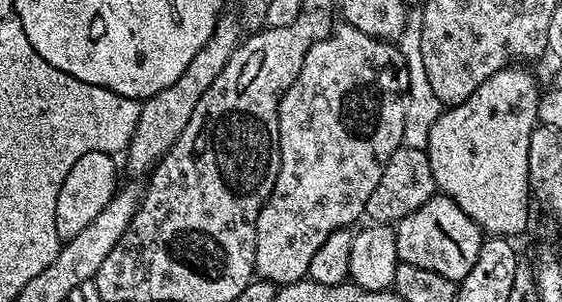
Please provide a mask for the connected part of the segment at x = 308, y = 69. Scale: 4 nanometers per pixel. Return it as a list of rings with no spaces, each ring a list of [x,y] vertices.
[[[347,22],[334,26],[327,37],[315,41],[311,49],[307,49],[307,57],[303,57],[303,69],[295,77],[295,81],[285,90],[285,96],[281,99],[281,104],[277,112],[279,113],[279,153],[281,154],[281,164],[277,180],[273,186],[273,193],[269,200],[263,205],[259,213],[259,221],[255,229],[255,265],[254,272],[260,278],[266,279],[268,283],[284,285],[287,283],[298,283],[300,279],[306,278],[309,274],[311,257],[315,257],[319,245],[331,237],[331,233],[344,231],[352,228],[353,222],[357,218],[365,215],[367,197],[375,193],[375,185],[379,185],[381,167],[387,165],[391,153],[402,146],[401,138],[405,128],[405,109],[407,106],[407,96],[409,93],[409,78],[407,77],[407,65],[403,61],[403,53],[396,42],[376,39],[359,29],[355,29]]]

